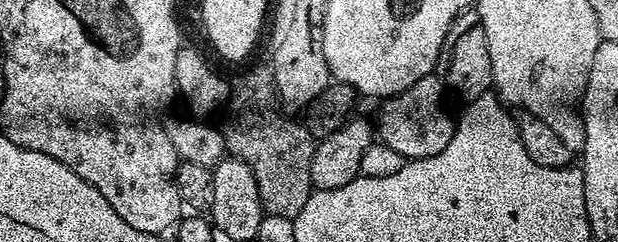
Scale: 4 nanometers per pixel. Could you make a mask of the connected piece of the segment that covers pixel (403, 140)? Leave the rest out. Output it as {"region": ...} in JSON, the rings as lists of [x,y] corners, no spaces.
{"region":[[[433,73],[410,85],[401,95],[391,96],[381,106],[385,107],[380,111],[379,142],[388,143],[394,153],[403,155],[408,161],[442,153],[442,149],[450,145],[454,130],[453,120],[448,120],[448,115],[444,112],[444,95],[446,96],[444,82],[439,75]]]}

